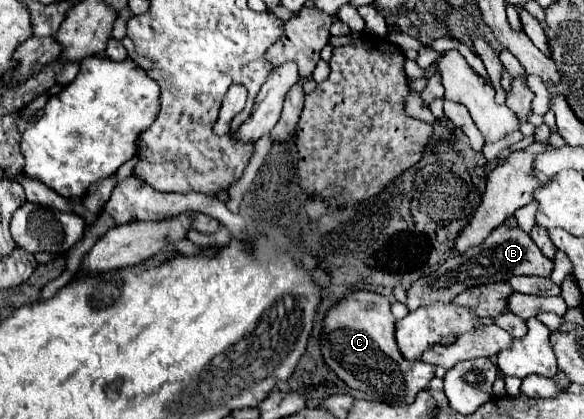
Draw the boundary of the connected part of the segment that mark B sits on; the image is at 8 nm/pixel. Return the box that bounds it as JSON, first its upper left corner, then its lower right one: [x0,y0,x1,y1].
[407,225,553,311]

